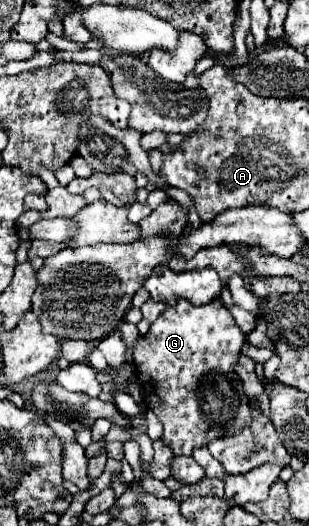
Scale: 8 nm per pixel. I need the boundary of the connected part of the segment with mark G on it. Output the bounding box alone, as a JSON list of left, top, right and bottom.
[134,298,250,456]

